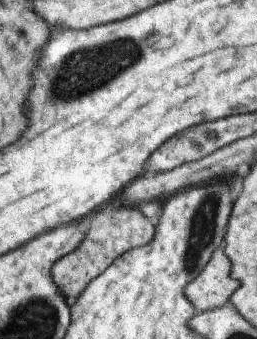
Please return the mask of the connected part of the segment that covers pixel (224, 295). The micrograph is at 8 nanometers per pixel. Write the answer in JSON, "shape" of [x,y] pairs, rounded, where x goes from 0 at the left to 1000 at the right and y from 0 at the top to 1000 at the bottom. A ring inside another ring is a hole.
{"shape":[[[848,735],[786,811],[724,847],[724,876],[755,894],[770,923],[856,912],[903,888],[903,870],[926,858],[934,829],[903,823],[895,799],[903,782],[887,752],[872,746],[872,735]]]}

